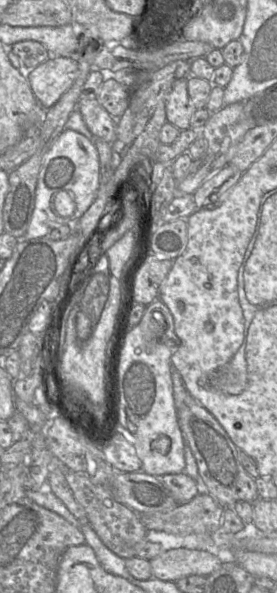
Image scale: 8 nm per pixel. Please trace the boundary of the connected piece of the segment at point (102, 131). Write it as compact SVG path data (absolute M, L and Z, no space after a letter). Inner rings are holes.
M80 97L77 103L89 131L110 144L116 141L116 120L96 99Z

